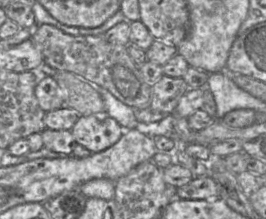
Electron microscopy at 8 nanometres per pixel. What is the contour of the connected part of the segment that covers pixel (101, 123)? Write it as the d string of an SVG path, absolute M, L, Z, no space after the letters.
M100 114L80 116L71 132L78 144L98 153L118 142L124 129L108 114Z

